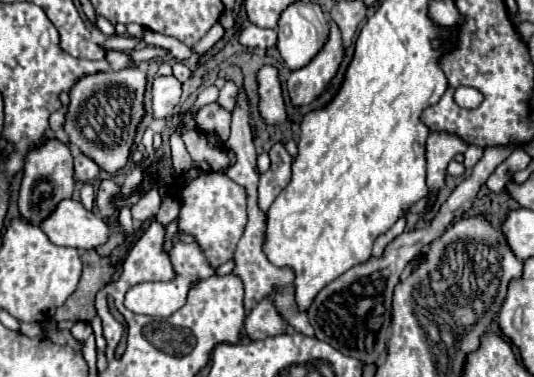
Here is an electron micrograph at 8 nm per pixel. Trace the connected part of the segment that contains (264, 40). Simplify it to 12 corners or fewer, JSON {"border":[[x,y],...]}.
{"border":[[248,25],[240,33],[246,47],[270,49],[276,45],[276,31]]}

